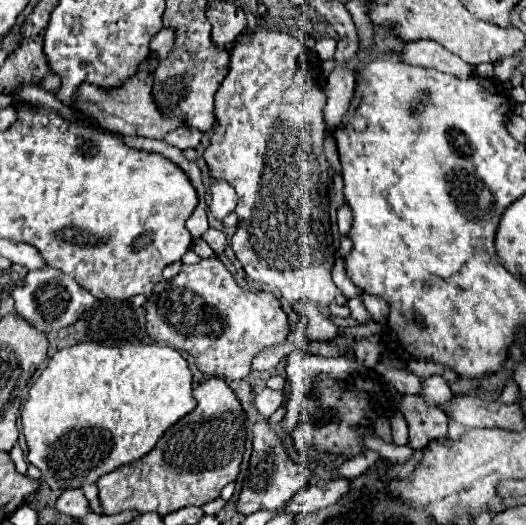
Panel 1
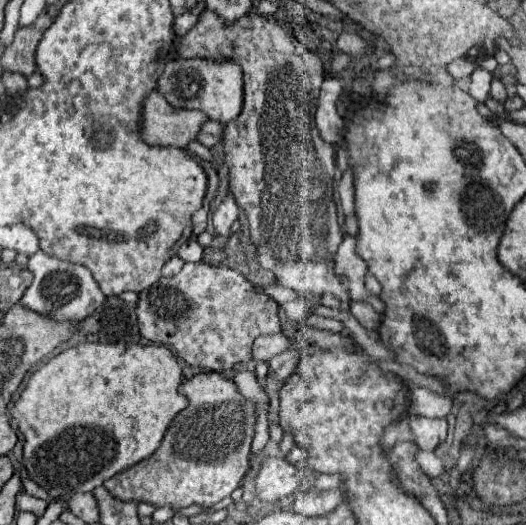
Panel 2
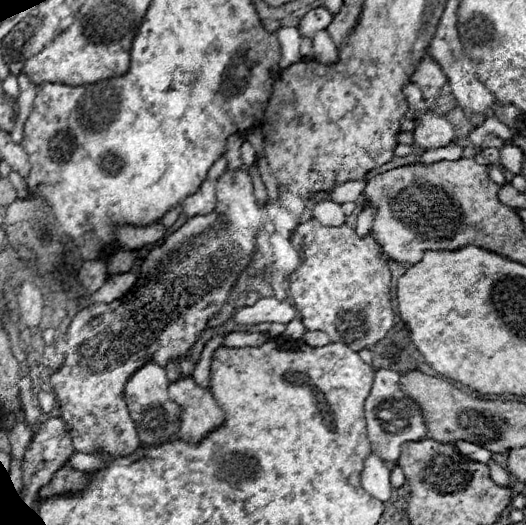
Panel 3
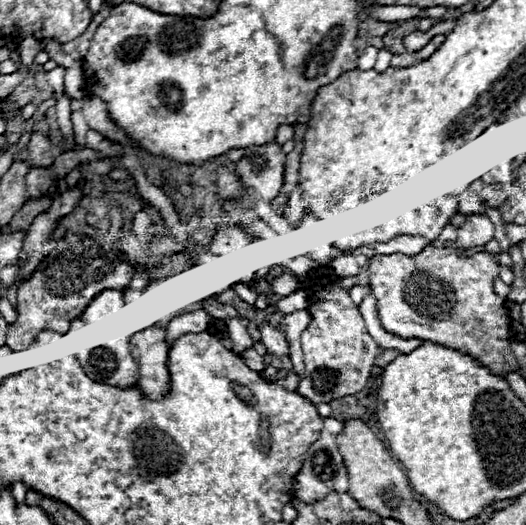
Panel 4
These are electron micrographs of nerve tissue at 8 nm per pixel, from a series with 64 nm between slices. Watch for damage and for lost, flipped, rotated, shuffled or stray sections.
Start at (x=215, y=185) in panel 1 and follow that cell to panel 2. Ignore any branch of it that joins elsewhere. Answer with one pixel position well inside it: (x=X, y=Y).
(x=223, y=219)

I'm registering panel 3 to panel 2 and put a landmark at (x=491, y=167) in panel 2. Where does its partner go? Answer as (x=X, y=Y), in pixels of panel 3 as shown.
(x=56, y=128)

